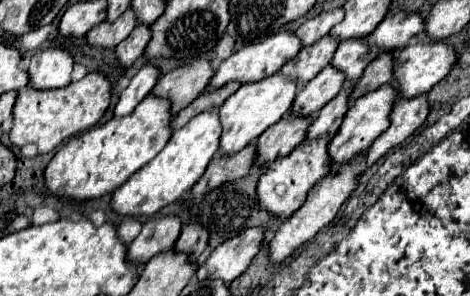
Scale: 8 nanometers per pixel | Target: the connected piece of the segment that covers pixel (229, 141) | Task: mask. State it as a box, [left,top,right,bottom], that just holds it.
[219,74,297,156]

